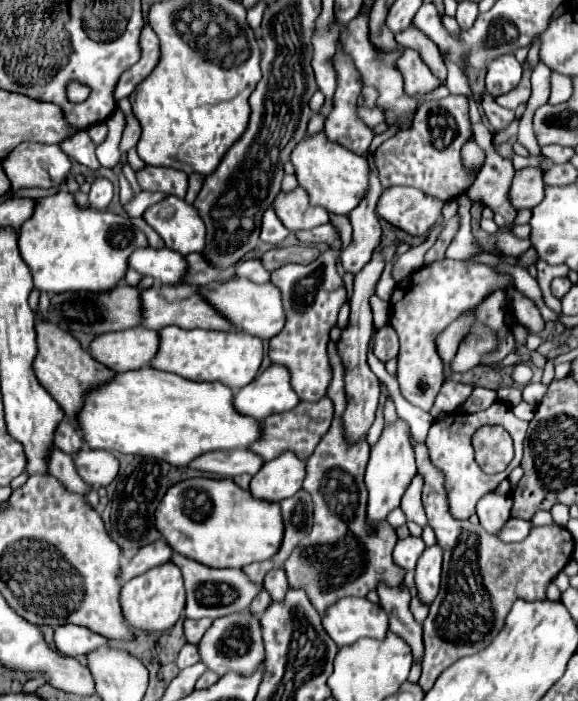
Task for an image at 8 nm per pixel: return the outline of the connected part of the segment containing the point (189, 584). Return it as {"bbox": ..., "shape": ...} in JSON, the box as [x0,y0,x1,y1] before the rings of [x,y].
{"bbox":[170,554,260,618],"shape":[[[172,554],[170,562],[174,562],[182,574],[184,574],[184,586],[186,586],[186,618],[218,618],[218,616],[228,616],[230,612],[242,612],[250,606],[250,600],[258,594],[260,584],[250,584],[246,580],[242,570],[236,568],[224,568],[216,570],[210,566],[204,566],[196,560],[190,560],[180,554]]]}

